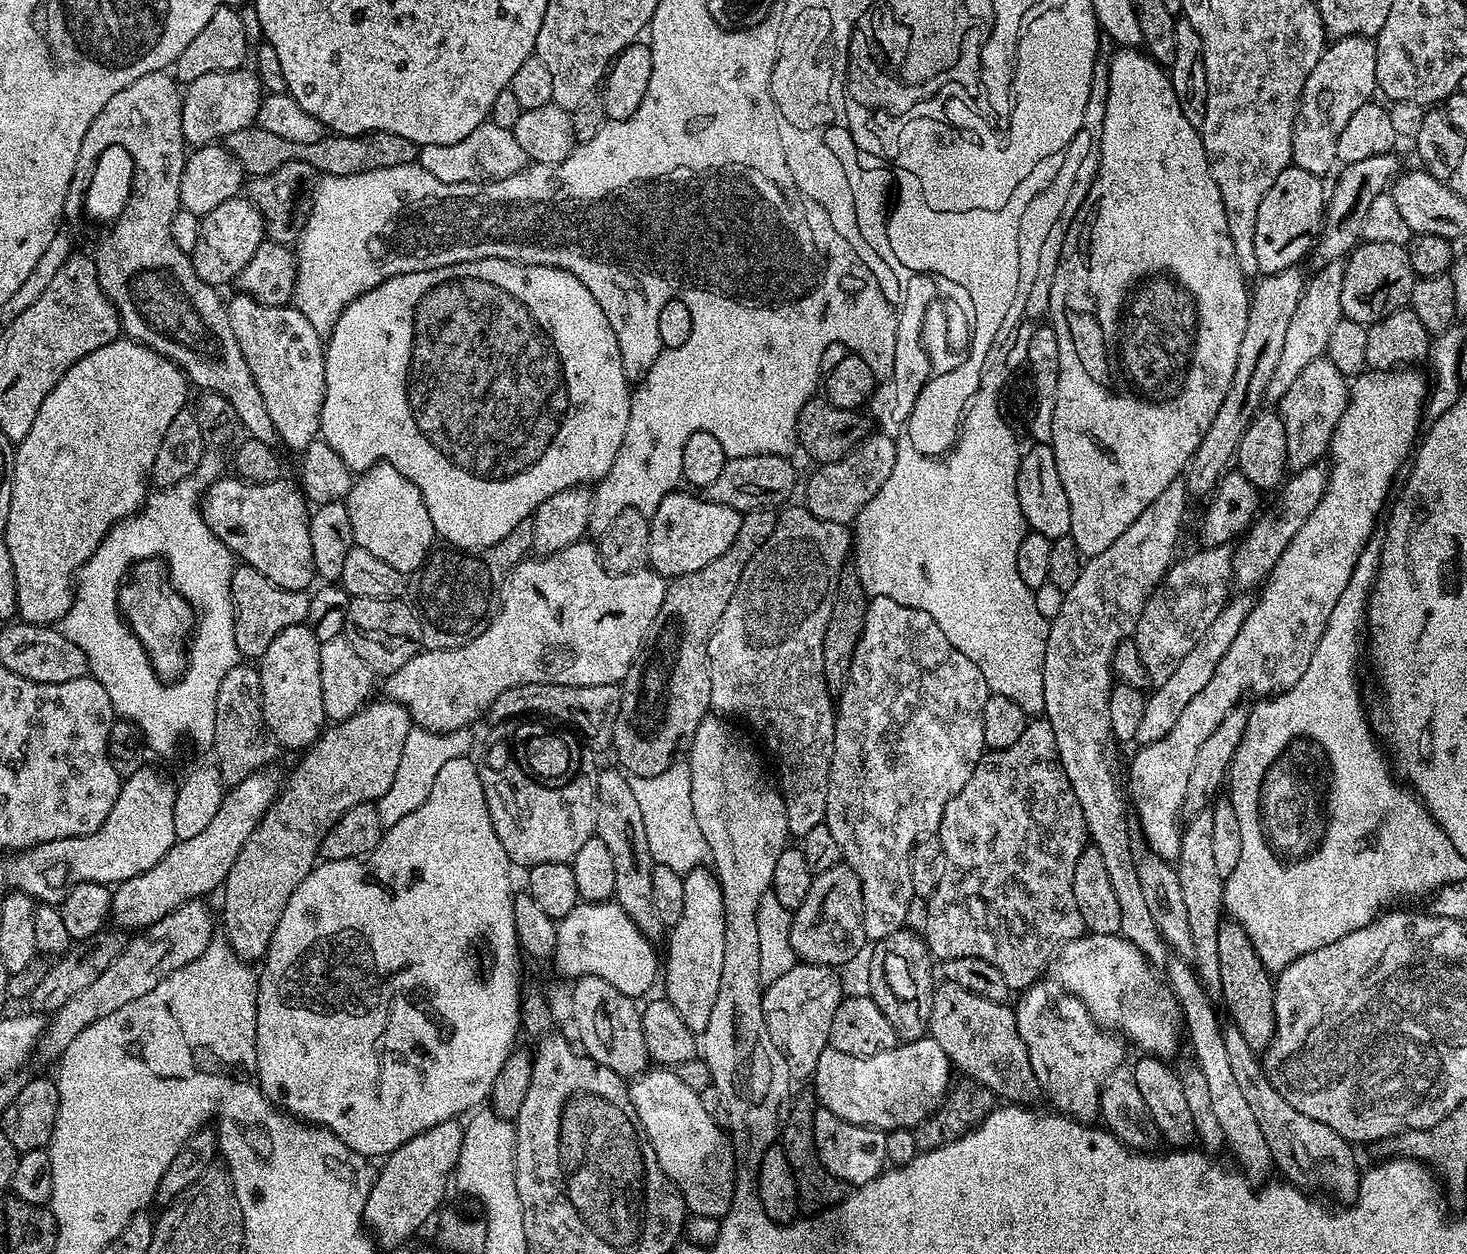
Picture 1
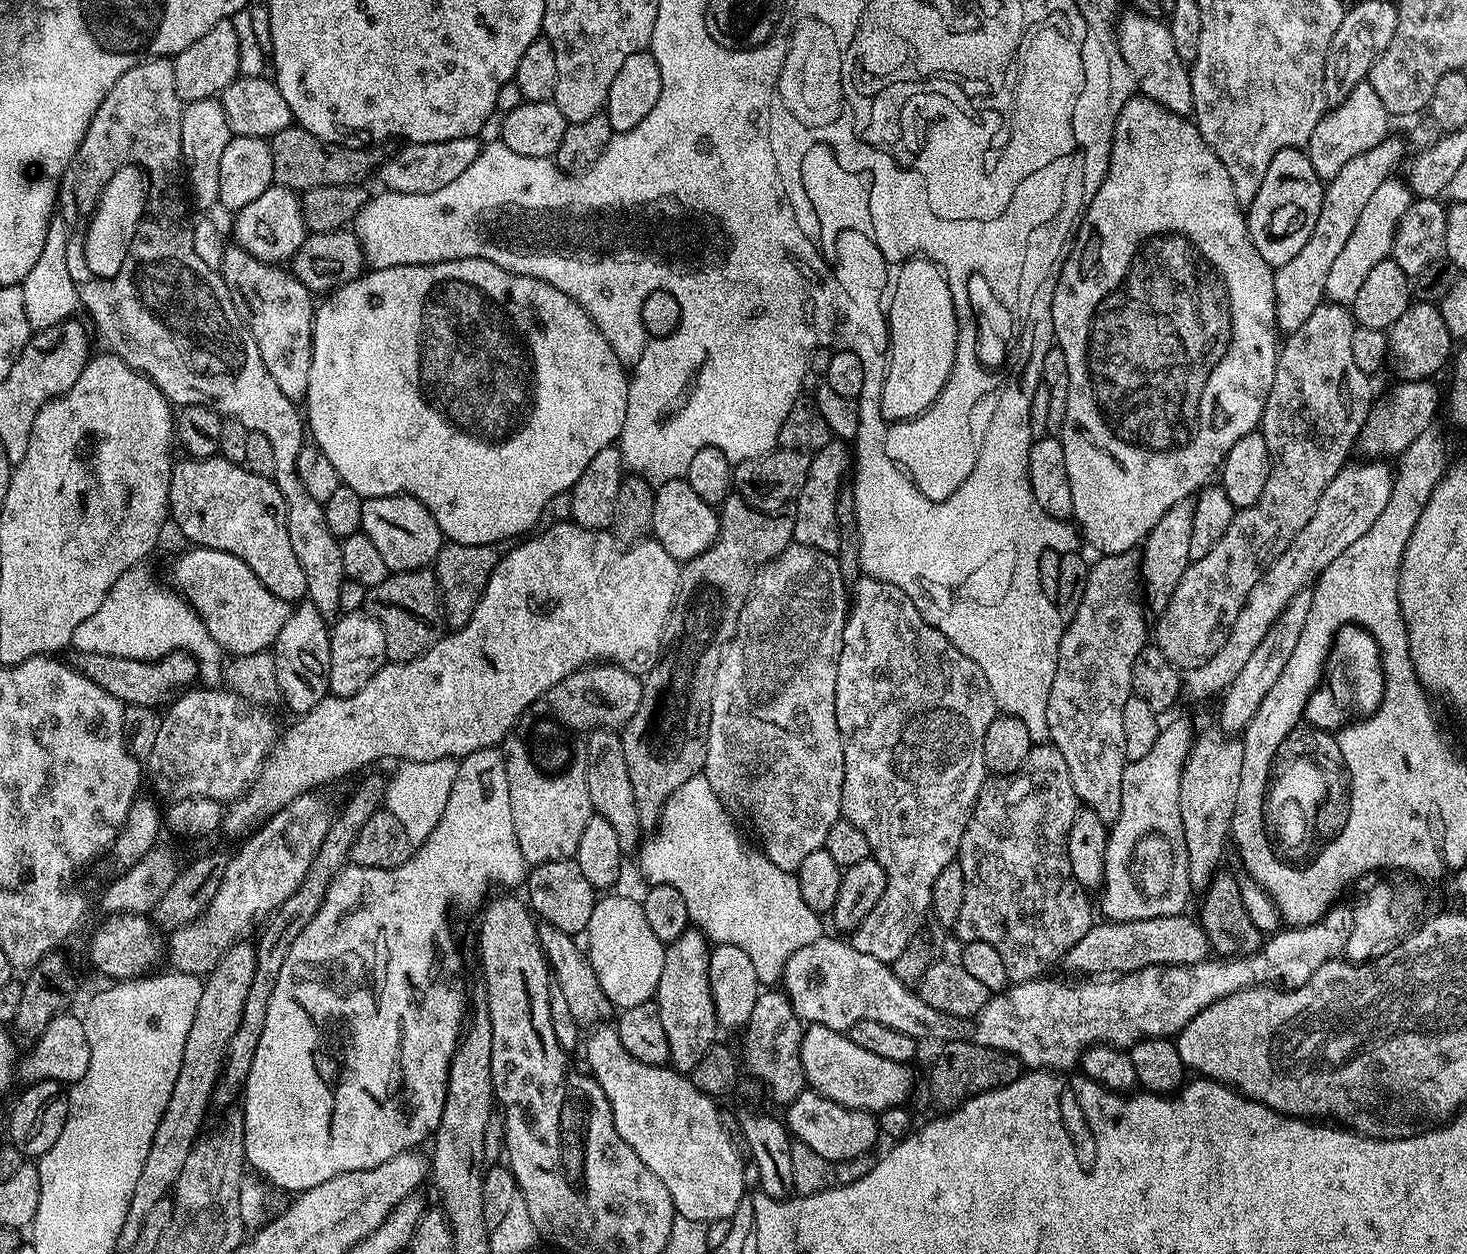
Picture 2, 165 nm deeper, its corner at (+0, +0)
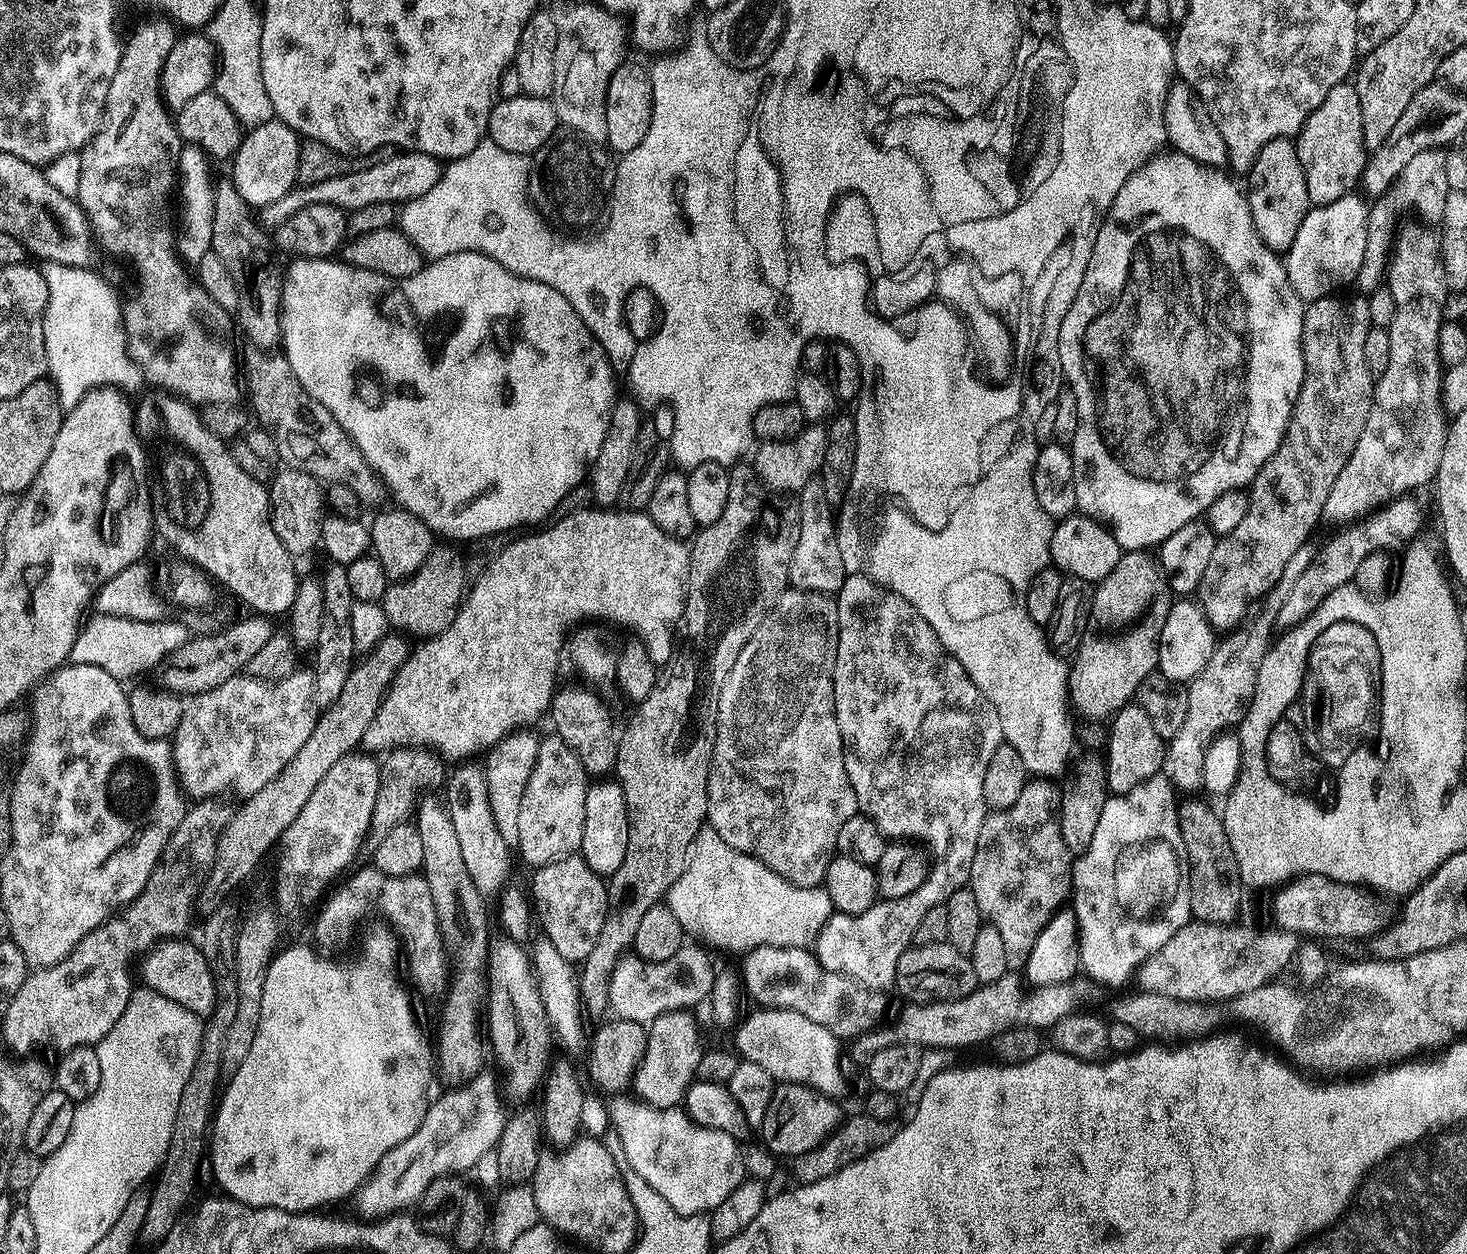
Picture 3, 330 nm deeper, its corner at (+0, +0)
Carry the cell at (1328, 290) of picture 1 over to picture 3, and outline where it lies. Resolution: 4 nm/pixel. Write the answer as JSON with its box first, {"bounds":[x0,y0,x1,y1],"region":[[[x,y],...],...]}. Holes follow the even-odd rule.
{"bounds":[1354,150,1450,294],"region":[[[1429,150],[1422,154],[1414,154],[1414,158],[1410,158],[1410,162],[1406,162],[1402,174],[1398,174],[1392,187],[1371,205],[1368,214],[1366,250],[1360,259],[1360,268],[1356,272],[1354,281],[1355,287],[1360,287],[1357,289],[1361,293],[1367,294],[1381,287],[1382,281],[1385,279],[1386,269],[1390,263],[1390,253],[1394,247],[1392,219],[1395,218],[1396,212],[1404,212],[1407,208],[1413,208],[1421,216],[1419,217],[1421,221],[1440,220],[1448,208],[1448,195],[1450,195],[1450,189],[1446,182],[1443,151]]]}

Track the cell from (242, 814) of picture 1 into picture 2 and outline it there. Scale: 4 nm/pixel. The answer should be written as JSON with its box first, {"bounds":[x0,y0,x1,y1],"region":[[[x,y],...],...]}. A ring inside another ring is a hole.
{"bounds":[223,522,681,837],"region":[[[575,522],[555,524],[552,528],[543,529],[539,534],[541,536],[533,535],[528,538],[533,538],[533,540],[525,539],[520,542],[525,542],[525,544],[520,544],[517,548],[512,548],[509,552],[505,551],[501,555],[496,569],[490,574],[484,593],[480,595],[480,601],[476,603],[474,614],[468,619],[467,624],[441,635],[433,648],[426,650],[421,656],[414,657],[413,660],[385,662],[378,670],[378,674],[374,674],[374,678],[370,678],[370,682],[366,682],[366,686],[362,686],[362,690],[358,690],[358,694],[350,694],[349,696],[326,695],[322,698],[322,702],[318,702],[318,706],[314,706],[309,712],[297,715],[293,719],[296,721],[293,722],[292,726],[286,732],[279,733],[275,746],[268,753],[267,760],[260,768],[256,780],[248,787],[247,792],[242,796],[237,796],[227,805],[226,811],[223,813],[223,831],[228,831],[232,836],[241,835],[240,837],[243,837],[245,834],[251,833],[261,822],[278,814],[278,810],[282,810],[290,802],[294,802],[294,798],[298,798],[302,793],[323,789],[323,784],[332,784],[335,780],[342,779],[343,776],[354,775],[355,772],[361,771],[360,773],[363,773],[365,771],[363,768],[367,764],[374,763],[375,760],[434,762],[435,760],[463,758],[474,754],[474,750],[479,748],[495,748],[505,736],[515,729],[512,727],[519,722],[520,715],[535,700],[537,703],[544,697],[546,690],[550,690],[550,686],[562,682],[562,678],[566,678],[571,672],[593,662],[611,662],[639,677],[647,674],[654,667],[656,661],[660,659],[664,630],[668,627],[668,615],[671,614],[672,603],[676,600],[676,587],[680,581],[681,565],[673,556],[666,554],[666,550],[662,550],[662,546],[655,538],[641,540],[638,544],[621,546],[611,531],[583,528]]]}

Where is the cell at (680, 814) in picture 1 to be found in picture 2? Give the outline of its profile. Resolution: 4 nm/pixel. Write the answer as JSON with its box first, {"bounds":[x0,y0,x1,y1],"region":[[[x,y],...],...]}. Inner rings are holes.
{"bounds":[638,775,822,986],"region":[[[704,775],[686,778],[686,782],[682,782],[664,803],[660,821],[649,835],[653,836],[649,840],[647,837],[638,850],[640,872],[644,875],[645,885],[674,886],[686,902],[691,927],[700,929],[713,945],[729,944],[744,950],[754,964],[759,983],[772,986],[775,980],[777,983],[783,977],[786,962],[794,950],[802,950],[802,946],[810,946],[810,942],[820,939],[822,916],[806,906],[793,873],[778,870],[763,851],[751,852],[740,841],[728,815],[729,809],[720,803],[718,794],[714,794],[714,786],[710,786]]]}

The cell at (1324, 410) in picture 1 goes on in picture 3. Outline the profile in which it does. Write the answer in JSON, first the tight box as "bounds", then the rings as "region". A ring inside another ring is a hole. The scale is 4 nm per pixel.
{"bounds":[1198,294,1374,630],"region":[[[1348,294],[1323,296],[1305,307],[1302,322],[1304,381],[1288,429],[1276,453],[1252,479],[1246,518],[1242,518],[1242,523],[1235,530],[1230,530],[1230,534],[1217,539],[1214,554],[1206,565],[1206,574],[1202,574],[1198,605],[1213,629],[1231,630],[1237,627],[1249,615],[1253,605],[1276,585],[1278,578],[1282,578],[1282,570],[1286,570],[1286,562],[1290,562],[1294,550],[1303,546],[1309,539],[1308,535],[1315,530],[1316,523],[1321,523],[1326,498],[1330,498],[1330,490],[1334,490],[1334,482],[1338,482],[1338,474],[1342,474],[1342,466],[1346,466],[1358,442],[1358,434],[1362,434],[1362,426],[1366,426],[1372,405],[1374,377],[1366,366],[1362,349],[1373,323],[1367,295],[1344,295]]]}

